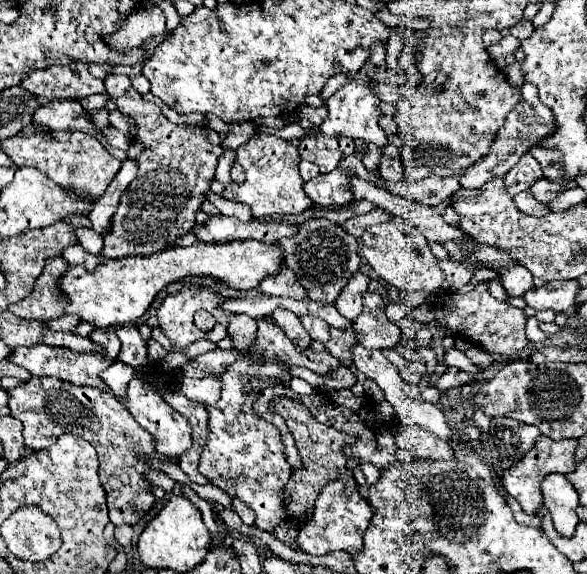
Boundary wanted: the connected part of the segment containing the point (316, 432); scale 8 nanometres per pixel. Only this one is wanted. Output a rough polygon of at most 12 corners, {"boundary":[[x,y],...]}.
{"boundary":[[279,399],[305,463],[285,487],[289,517],[315,505],[345,467],[357,437],[313,421],[297,401]]}

